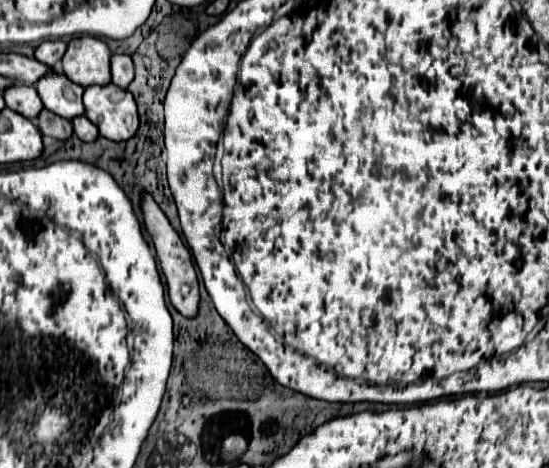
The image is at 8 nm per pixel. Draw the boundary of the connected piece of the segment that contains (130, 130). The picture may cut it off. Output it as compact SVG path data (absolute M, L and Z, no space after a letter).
M115 84L89 86L85 88L83 104L85 116L99 128L101 136L121 142L137 132L137 106L129 90L121 90Z

